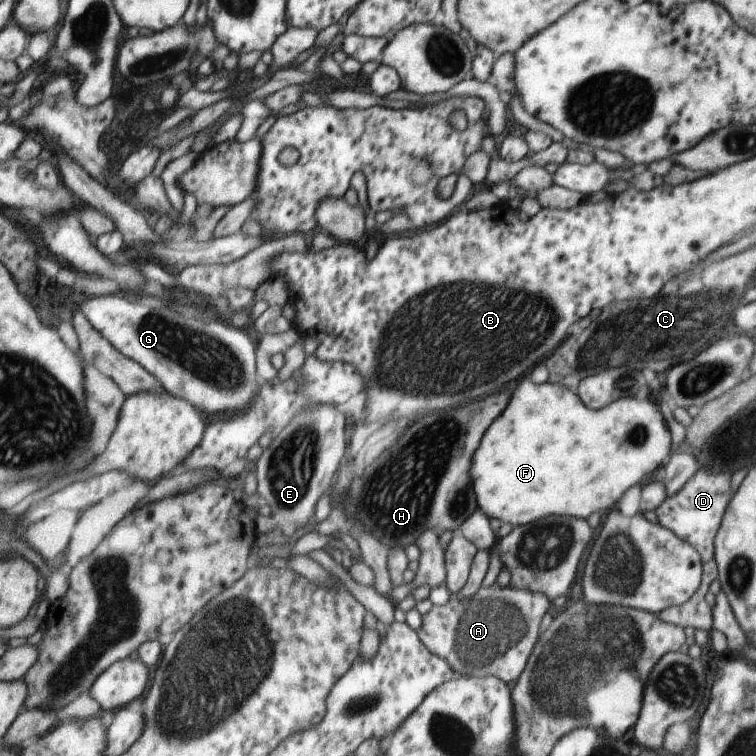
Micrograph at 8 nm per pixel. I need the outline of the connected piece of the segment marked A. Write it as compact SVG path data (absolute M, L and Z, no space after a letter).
M497 583L489 587L480 587L474 596L462 599L462 596L453 594L444 605L433 605L430 612L422 617L422 628L417 634L429 648L431 653L445 658L456 674L473 677L495 676L503 681L514 682L521 678L522 672L532 658L534 644L538 640L538 628L544 612L550 608L548 596L542 592L530 592L528 588L500 587Z

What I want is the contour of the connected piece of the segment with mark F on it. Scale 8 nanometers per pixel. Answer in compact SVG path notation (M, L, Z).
M523 378L513 389L510 404L508 404L506 410L484 432L482 442L478 444L478 448L476 448L474 456L472 456L474 460L472 460L472 468L470 468L470 482L472 482L472 490L474 490L477 497L477 506L482 512L489 518L498 518L501 522L512 524L514 529L517 526L534 523L538 519L544 519L552 514L562 514L562 516L566 514L566 516L588 518L596 510L610 508L630 486L638 484L646 474L650 474L652 470L656 470L660 466L660 462L670 454L670 442L672 442L672 436L670 436L668 424L666 424L660 408L648 397L626 396L626 398L618 398L618 400L614 400L614 402L597 411L587 406L581 400L581 397L568 387L548 381L536 384L530 378Z

